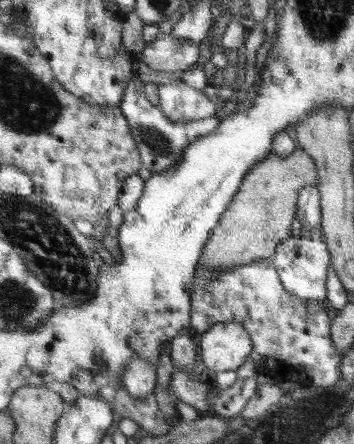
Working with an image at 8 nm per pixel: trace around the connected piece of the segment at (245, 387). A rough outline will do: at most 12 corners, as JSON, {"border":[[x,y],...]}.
{"border":[[237,377],[219,390],[215,414],[240,414],[258,387],[257,377]]}

